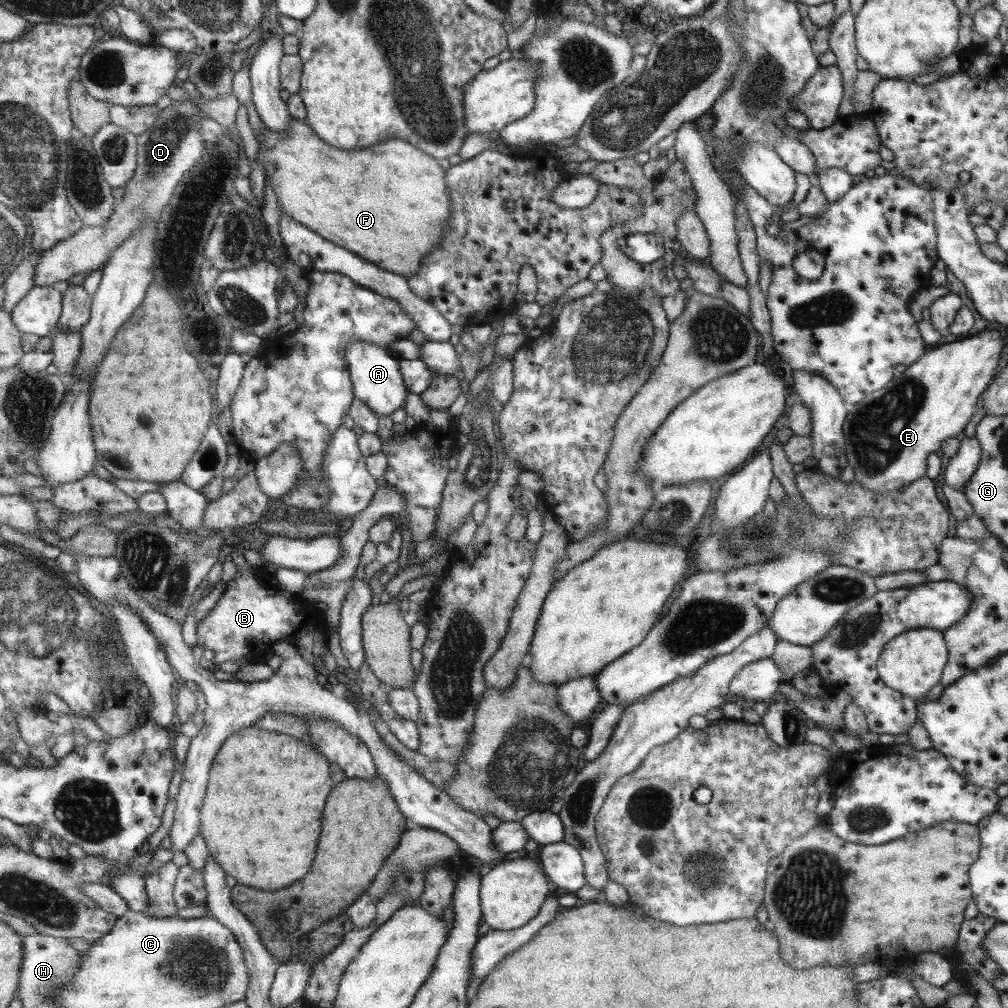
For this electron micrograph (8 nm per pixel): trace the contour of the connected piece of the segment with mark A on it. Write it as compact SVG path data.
M358 340L347 341L342 355L351 377L352 395L362 400L377 416L388 416L401 407L407 388L400 375L399 360L379 345Z

